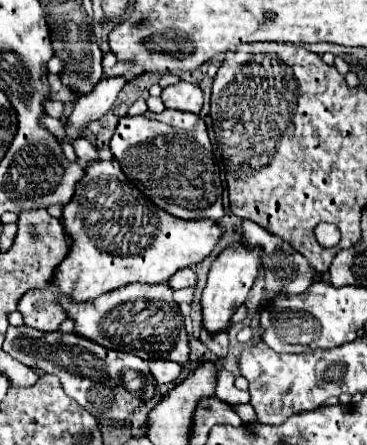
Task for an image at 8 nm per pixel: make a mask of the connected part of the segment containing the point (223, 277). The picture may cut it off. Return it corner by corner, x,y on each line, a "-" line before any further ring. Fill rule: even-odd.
233,244
215,258
209,270
207,286
203,288
203,296
201,296
203,328
211,332
211,336
229,330
231,316
245,302
247,292
253,286
253,280
257,278
259,268
261,268
261,250
251,250
245,244

